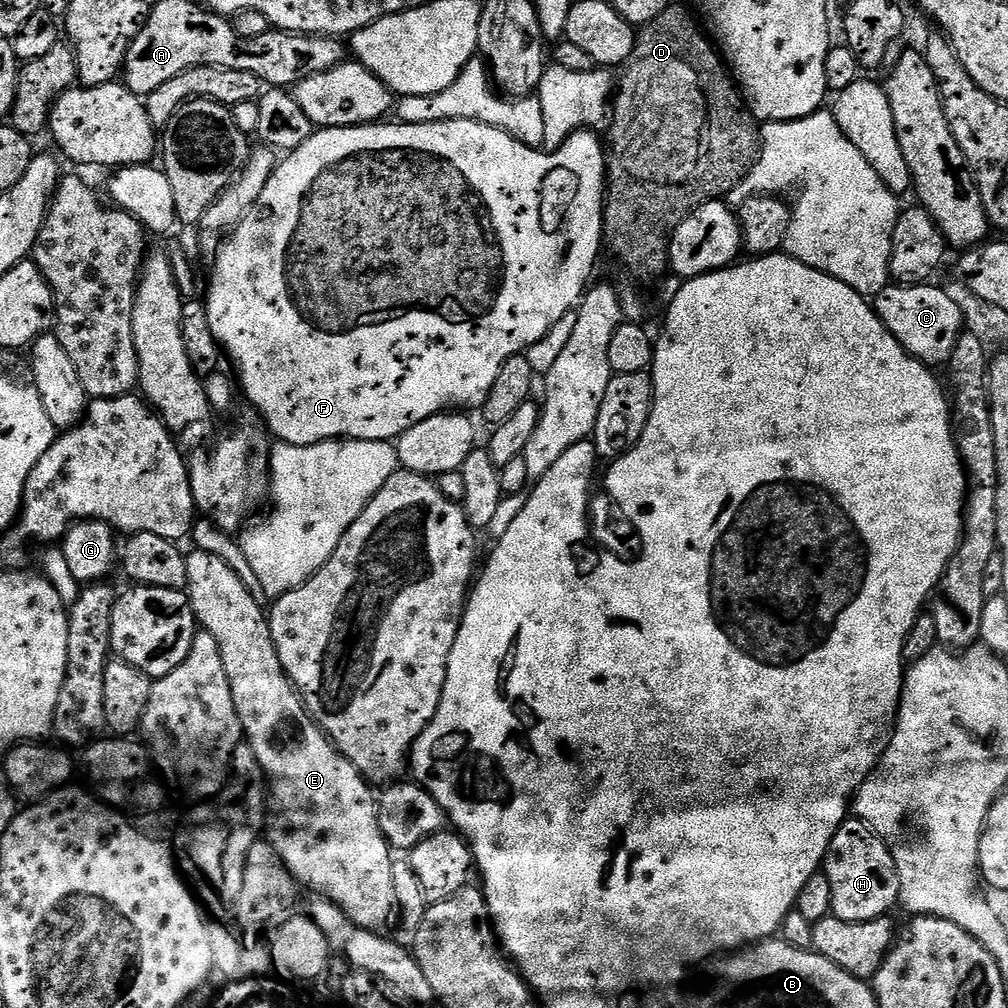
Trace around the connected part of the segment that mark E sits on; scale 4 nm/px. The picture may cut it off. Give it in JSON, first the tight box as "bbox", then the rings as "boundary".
{"bbox":[186,550,397,930],"boundary":[[[192,550],[187,553],[188,558],[188,587],[186,589],[188,598],[192,602],[192,609],[196,615],[199,627],[205,632],[214,634],[218,642],[218,650],[222,650],[222,660],[226,662],[226,674],[230,678],[230,686],[234,694],[234,704],[238,710],[238,718],[242,722],[243,730],[246,733],[246,742],[251,745],[254,754],[258,754],[258,762],[264,768],[264,779],[266,781],[266,796],[270,801],[270,819],[266,824],[266,839],[269,844],[274,846],[274,850],[282,858],[282,862],[288,868],[288,873],[294,877],[297,885],[309,888],[316,892],[317,897],[332,901],[346,915],[349,920],[358,928],[371,928],[373,930],[383,929],[383,924],[391,918],[392,912],[397,911],[396,902],[396,873],[397,869],[392,868],[392,853],[394,848],[389,844],[388,837],[384,835],[384,825],[382,823],[381,805],[378,803],[378,796],[372,793],[373,785],[367,776],[360,771],[349,756],[345,756],[343,751],[330,739],[329,733],[323,727],[320,728],[314,721],[308,717],[308,712],[304,709],[305,701],[291,677],[288,676],[280,658],[278,650],[272,641],[270,626],[268,625],[268,616],[260,607],[261,601],[255,600],[250,594],[250,590],[242,582],[236,571],[228,565],[222,558],[215,556],[210,552],[201,552]]]}

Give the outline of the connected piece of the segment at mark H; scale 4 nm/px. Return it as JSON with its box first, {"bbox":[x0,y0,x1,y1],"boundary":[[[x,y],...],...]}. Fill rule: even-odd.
{"bbox":[822,818,900,922],"boundary":[[[849,818],[834,834],[828,847],[822,870],[830,878],[832,890],[831,915],[846,922],[870,922],[889,915],[900,899],[900,875],[896,869],[889,841],[879,836],[871,824],[859,818]]]}

